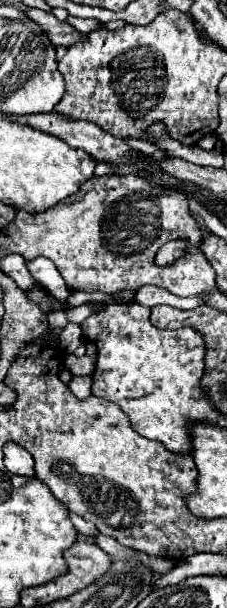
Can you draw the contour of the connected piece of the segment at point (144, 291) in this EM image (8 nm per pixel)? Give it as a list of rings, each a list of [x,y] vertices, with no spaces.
[[[144,285],[136,291],[136,301],[146,307],[156,307],[156,305],[170,305],[176,309],[196,309],[198,299],[182,299],[172,295],[170,291],[164,291],[156,285]]]

